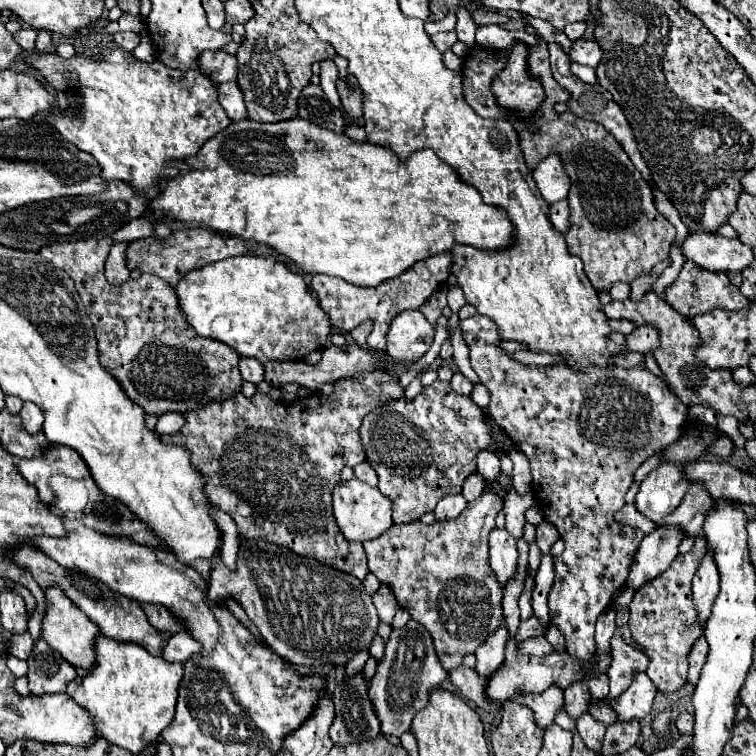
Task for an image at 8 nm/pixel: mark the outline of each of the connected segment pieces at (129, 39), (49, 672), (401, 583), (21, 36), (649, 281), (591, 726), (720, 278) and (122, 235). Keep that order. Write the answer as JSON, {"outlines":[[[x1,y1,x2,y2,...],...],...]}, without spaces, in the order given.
{"outlines":[[[117,32,117,34,113,34,113,40,119,48,123,48,127,52,131,52,139,44,139,36,135,32]],[[39,640,33,646,27,664,29,664,27,672,29,692,37,696,65,692,67,682,77,678,73,666,67,660,63,660,57,652,53,652,53,648,49,648,49,644,45,644,43,640]],[[485,488,483,496,477,498,475,502,469,502,469,506,461,512,461,516,453,520,435,522,431,526,423,524,421,520,413,524,393,524,379,538,363,544,369,558,369,570,381,582,387,582,395,592,399,606,405,608,413,620,421,622,429,630,441,666,447,672,459,668,463,664,463,656,475,652,477,646,485,640,485,636,489,636,489,632,495,632,503,620,503,608,501,608,503,592,489,568,489,556,487,556,489,550,487,540,495,528,495,516,501,508,503,500,497,498,489,488]],[[23,26,19,32,13,34,15,42,23,48,23,50,29,50,33,52,35,50,35,38,37,38,37,30,33,30,31,26]],[[663,260,661,264,657,264,657,268,653,268,653,272,643,274,643,276,639,276,637,280,633,280,633,284,631,284,631,300,637,300,637,302,639,302,639,300,653,288,655,280,661,276,661,272,663,272,669,264,671,264,669,260]],[[585,712,581,718,577,718,577,730,579,730,579,736,585,742,585,746,591,748,595,754,601,754,605,724,593,720,593,716]],[[683,264,677,280,665,288,665,300,673,308,677,308,677,312,681,312,683,316,689,316,689,318,711,312,711,310,737,312,737,310,743,310,751,304,751,300,747,296,743,296,741,290,729,282,727,274,723,274,723,272,717,272,717,274,705,272,705,270,697,268,695,264]],[[137,218,131,220,129,224,121,226,115,234,113,240,115,242,135,242,135,240,143,240,143,238,151,238,155,234,153,224,149,218]]]}

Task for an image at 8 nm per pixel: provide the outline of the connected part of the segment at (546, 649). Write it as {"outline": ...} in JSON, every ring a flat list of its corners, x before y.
{"outline":[[545,637,528,638,518,644,520,653,527,655,546,656,553,651]]}

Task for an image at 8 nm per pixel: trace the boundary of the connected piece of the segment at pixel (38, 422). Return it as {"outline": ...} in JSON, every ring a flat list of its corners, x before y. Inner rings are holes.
{"outline":[[25,402,19,416,23,418,23,426,25,430,37,434,41,428,43,428,43,414,41,414,41,408,37,408,37,404,33,402]]}

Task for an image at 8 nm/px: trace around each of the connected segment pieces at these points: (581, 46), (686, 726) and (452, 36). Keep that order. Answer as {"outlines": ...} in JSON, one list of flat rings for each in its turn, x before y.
{"outlines":[[[575,40,569,50,569,58,573,62,583,64,583,66,591,66,591,68,597,68,601,56,603,56,603,52,601,52,599,44,593,40]],[[681,712,679,718,675,720,675,726,679,734,693,734,693,722,695,722,695,716,691,712]],[[451,30,451,32,441,32,441,34,431,36,431,40,433,40,433,44,437,46,439,52,445,52,445,50,449,50,449,48,457,42,457,32,455,32,455,30]]]}

